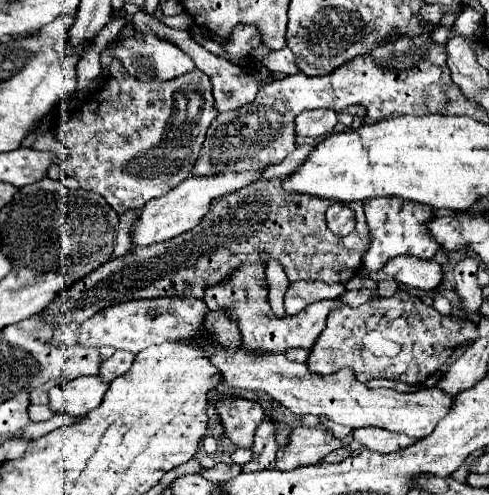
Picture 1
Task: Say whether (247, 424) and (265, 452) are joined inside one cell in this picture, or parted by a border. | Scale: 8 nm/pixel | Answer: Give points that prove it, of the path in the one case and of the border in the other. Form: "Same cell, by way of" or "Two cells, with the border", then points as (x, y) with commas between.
Two cells, with the border (251, 449), (254, 444), (254, 437), (257, 428), (263, 423), (263, 420), (267, 418)

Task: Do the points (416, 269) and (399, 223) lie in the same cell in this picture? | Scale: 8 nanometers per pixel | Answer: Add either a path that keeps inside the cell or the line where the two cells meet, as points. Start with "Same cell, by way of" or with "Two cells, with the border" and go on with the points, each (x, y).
Two cells, with the border (382, 271), (382, 269), (385, 267), (385, 264), (391, 258), (396, 258), (400, 255), (416, 256), (417, 258), (422, 259), (433, 259)

